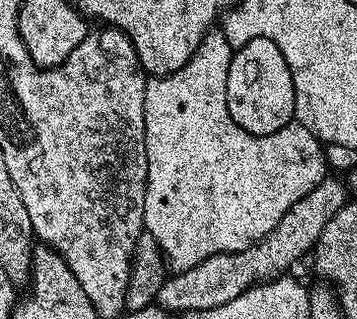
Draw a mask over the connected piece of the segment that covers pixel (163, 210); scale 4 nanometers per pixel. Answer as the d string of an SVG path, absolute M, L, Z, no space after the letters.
M213 28L208 31L202 44L198 46L198 52L194 52L194 56L190 56L186 65L178 68L172 74L149 77L144 83L144 127L146 128L146 160L148 161L144 229L154 236L167 265L176 272L194 268L198 264L202 264L202 260L210 260L210 256L242 252L246 248L258 244L258 240L267 236L274 228L274 224L278 224L278 220L282 220L282 216L286 216L286 212L290 212L290 208L294 208L294 204L298 204L298 200L302 200L302 196L306 196L306 192L310 192L310 188L317 186L329 173L328 162L324 159L325 147L320 139L315 138L299 122L293 120L280 131L274 132L273 135L251 135L238 124L234 124L226 102L227 73L233 53L233 48L226 40L223 29Z

